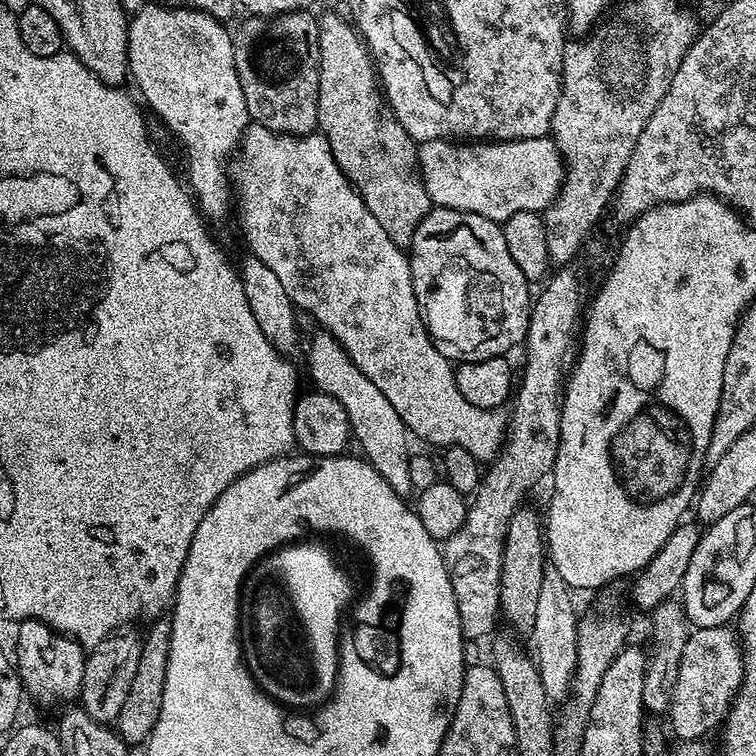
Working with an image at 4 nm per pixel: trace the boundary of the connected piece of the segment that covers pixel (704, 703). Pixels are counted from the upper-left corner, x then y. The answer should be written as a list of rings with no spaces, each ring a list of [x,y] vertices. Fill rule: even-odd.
[[[731,627],[696,628],[684,647],[676,685],[672,691],[672,705],[666,713],[672,719],[672,732],[677,741],[704,740],[707,732],[723,725],[736,692],[744,677],[744,654],[741,641]]]

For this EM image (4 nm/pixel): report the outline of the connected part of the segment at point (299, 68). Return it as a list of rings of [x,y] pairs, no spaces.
[[[308,10],[285,12],[276,18],[275,37],[290,44],[292,66],[290,74],[275,81],[270,75],[280,68],[280,50],[272,45],[262,46],[262,26],[256,23],[256,16],[249,15],[232,37],[234,64],[238,78],[246,94],[249,117],[255,123],[268,127],[274,132],[286,132],[294,136],[307,136],[317,131],[318,82],[320,81],[320,51],[318,50],[319,19]]]

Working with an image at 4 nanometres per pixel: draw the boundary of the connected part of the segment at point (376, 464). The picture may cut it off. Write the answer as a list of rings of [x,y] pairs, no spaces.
[[[313,327],[312,341],[308,344],[308,372],[317,389],[330,394],[346,410],[348,427],[351,435],[360,443],[359,451],[363,459],[371,464],[382,478],[391,486],[399,496],[408,498],[413,495],[414,489],[410,480],[410,449],[408,440],[410,433],[408,427],[398,418],[398,410],[390,406],[386,394],[354,366],[354,362],[346,354],[346,350],[325,328]]]

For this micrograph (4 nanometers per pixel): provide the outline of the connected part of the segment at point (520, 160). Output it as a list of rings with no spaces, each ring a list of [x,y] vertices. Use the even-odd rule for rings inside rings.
[[[543,136],[533,140],[503,142],[426,140],[418,148],[418,167],[433,205],[482,214],[497,222],[508,220],[519,212],[543,213],[544,209],[556,201],[560,187],[564,185],[564,157],[560,155],[553,140]]]

